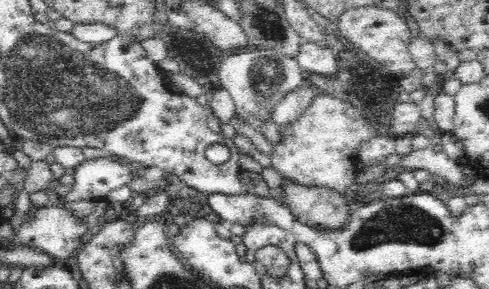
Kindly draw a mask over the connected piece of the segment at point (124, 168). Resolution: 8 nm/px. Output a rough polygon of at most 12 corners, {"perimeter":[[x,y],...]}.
{"perimeter":[[107,154],[73,171],[63,203],[102,200],[128,186],[134,166]]}

